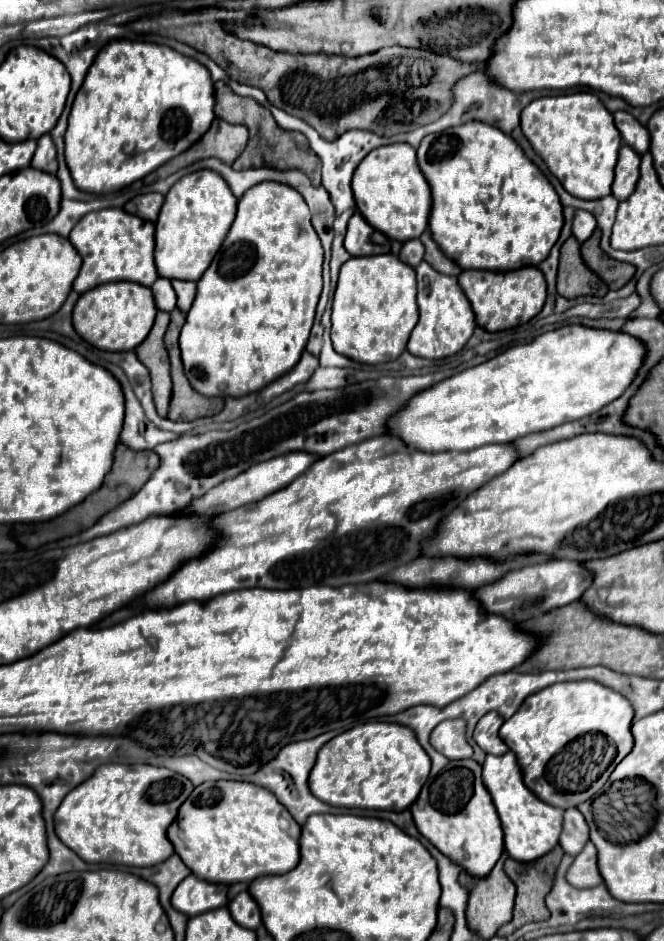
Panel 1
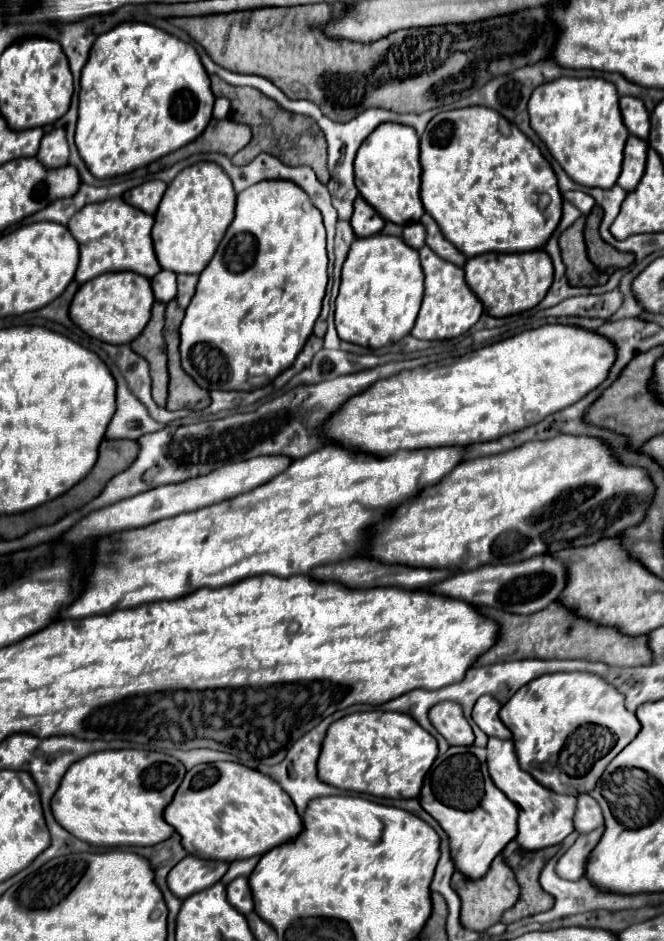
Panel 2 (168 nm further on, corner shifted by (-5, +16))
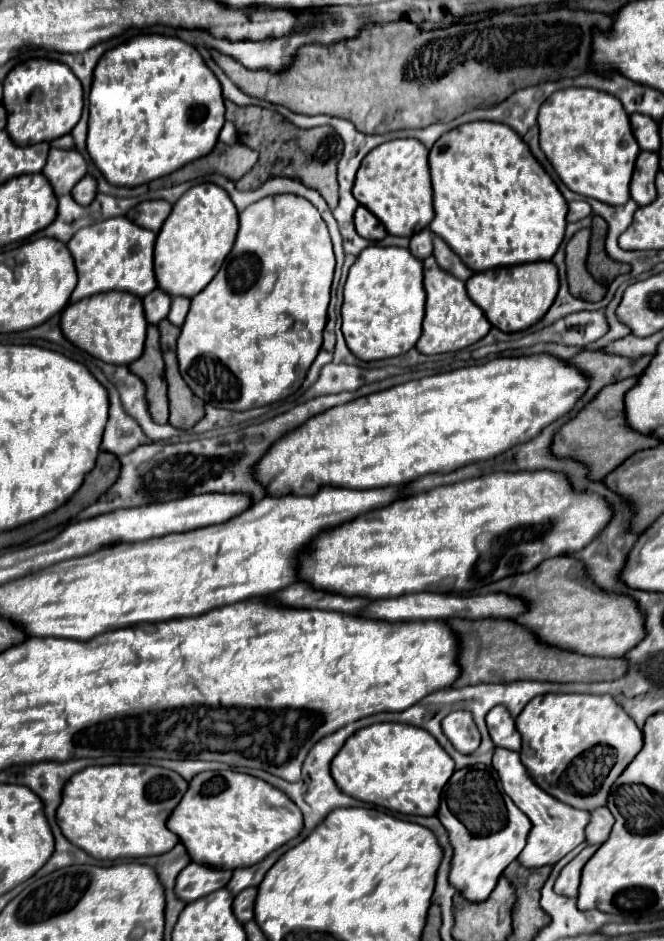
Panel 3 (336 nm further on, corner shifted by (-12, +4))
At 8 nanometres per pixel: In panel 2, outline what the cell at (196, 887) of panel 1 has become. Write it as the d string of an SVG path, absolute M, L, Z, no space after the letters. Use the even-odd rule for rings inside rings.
M187 856L169 872L167 882L171 892L175 892L175 896L185 900L195 892L207 890L213 884L217 884L225 876L227 868L229 864L221 860Z

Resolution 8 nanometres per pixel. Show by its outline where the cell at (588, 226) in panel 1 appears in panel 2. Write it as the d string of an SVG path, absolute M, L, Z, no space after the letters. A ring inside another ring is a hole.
M565 192L563 196L565 196L571 204L575 204L575 206L581 210L583 216L589 216L591 208L595 206L595 200L593 200L589 194L585 194L585 192Z

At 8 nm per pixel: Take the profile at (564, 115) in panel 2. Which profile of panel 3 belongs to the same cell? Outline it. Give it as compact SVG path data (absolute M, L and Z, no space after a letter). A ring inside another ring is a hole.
M592 88L558 90L542 104L538 126L542 152L572 192L610 206L630 200L630 178L640 148L618 98Z

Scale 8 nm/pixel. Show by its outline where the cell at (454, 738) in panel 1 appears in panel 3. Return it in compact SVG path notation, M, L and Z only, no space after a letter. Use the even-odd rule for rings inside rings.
M458 710L450 712L442 720L442 730L452 746L462 754L472 754L480 746L480 732L470 716L470 712Z

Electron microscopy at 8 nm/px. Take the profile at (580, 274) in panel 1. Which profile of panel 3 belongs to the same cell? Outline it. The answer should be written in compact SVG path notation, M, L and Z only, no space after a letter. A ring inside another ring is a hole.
M582 228L566 244L566 278L572 296L588 302L598 302L604 298L606 288L600 286L586 270L588 242L590 242L590 230Z

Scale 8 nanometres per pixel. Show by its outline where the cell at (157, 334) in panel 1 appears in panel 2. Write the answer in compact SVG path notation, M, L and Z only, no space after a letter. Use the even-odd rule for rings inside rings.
M155 302L151 320L147 328L133 340L131 348L143 356L151 366L151 380L153 380L153 400L159 406L167 402L167 386L169 386L169 370L167 370L167 350L163 338L163 324L165 324L165 302Z

